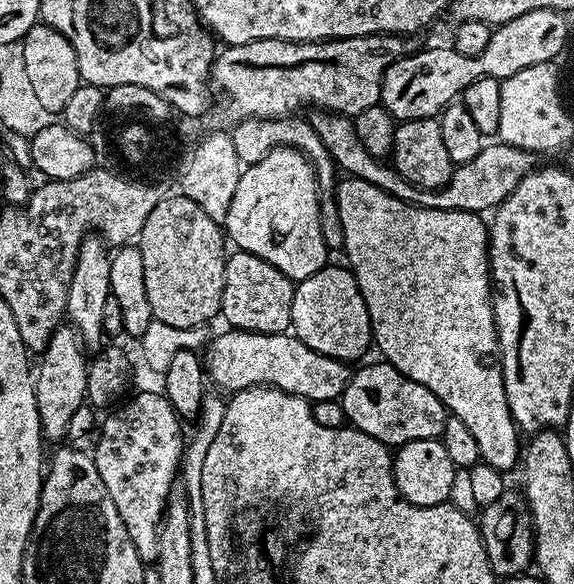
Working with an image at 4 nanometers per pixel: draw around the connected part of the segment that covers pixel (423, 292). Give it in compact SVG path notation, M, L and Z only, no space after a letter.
M345 177L337 185L336 203L338 204L338 216L342 220L342 236L344 237L342 254L343 257L348 257L347 269L351 270L354 280L358 284L358 292L362 292L362 300L366 304L366 312L370 316L372 325L372 341L375 349L380 349L379 357L383 361L389 362L394 368L398 368L398 372L402 372L402 376L414 380L414 384L422 384L422 388L430 388L430 392L434 392L434 396L438 396L438 400L442 400L449 415L462 420L462 424L466 424L466 428L470 428L470 433L474 436L474 444L478 444L478 452L482 461L501 472L509 472L508 470L514 469L522 458L522 440L520 442L521 435L516 429L516 421L513 420L508 407L504 377L500 371L496 321L492 311L492 279L488 268L489 227L486 225L485 219L479 214L461 210L431 210L413 206L411 202L403 202L382 192L382 188L378 188L374 184L366 184L366 180L349 177Z

